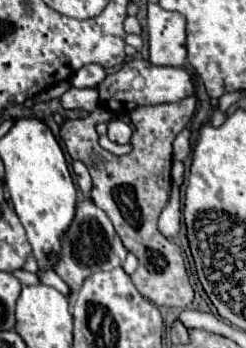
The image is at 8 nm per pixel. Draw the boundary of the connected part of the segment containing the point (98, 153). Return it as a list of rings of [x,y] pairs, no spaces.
[[[196,94],[174,102],[140,106],[132,112],[132,124],[136,132],[132,136],[132,152],[126,156],[114,156],[98,144],[96,126],[107,122],[112,114],[98,106],[86,118],[66,120],[60,128],[60,138],[74,160],[80,160],[90,170],[94,188],[92,200],[102,208],[112,220],[122,244],[128,252],[138,258],[138,270],[132,274],[132,282],[138,292],[154,302],[156,306],[168,308],[188,308],[194,300],[194,290],[190,286],[182,252],[174,240],[164,238],[156,224],[160,212],[166,208],[170,198],[170,170],[172,170],[172,142],[186,128],[196,108]]]

